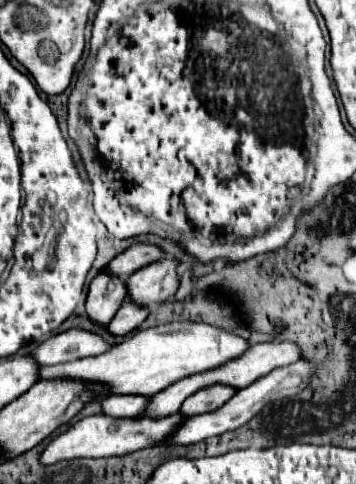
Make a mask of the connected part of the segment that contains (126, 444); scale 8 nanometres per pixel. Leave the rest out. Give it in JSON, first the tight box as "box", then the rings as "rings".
{"box":[39,414,183,466],"rings":[[[173,414],[171,418],[161,418],[161,422],[151,422],[149,418],[141,418],[141,420],[137,418],[117,420],[117,418],[107,418],[107,416],[81,418],[47,444],[47,448],[39,456],[39,462],[43,466],[51,466],[51,464],[57,464],[61,460],[71,460],[71,458],[107,458],[107,456],[131,454],[135,450],[161,442],[171,430],[175,430],[175,424],[179,424],[181,418],[183,418],[181,414]]]}

